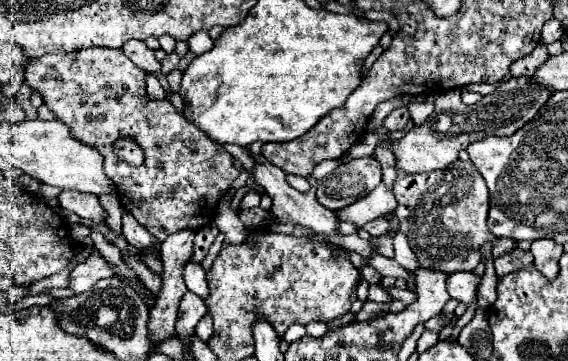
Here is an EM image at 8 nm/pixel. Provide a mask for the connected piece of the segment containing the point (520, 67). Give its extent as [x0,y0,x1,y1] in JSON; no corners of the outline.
[510,42,548,78]

